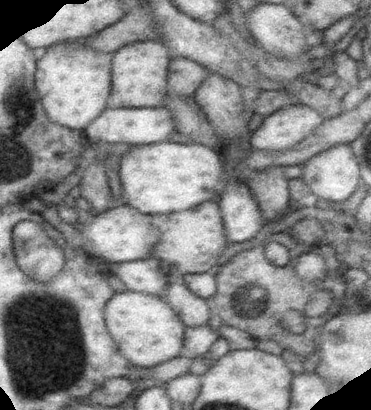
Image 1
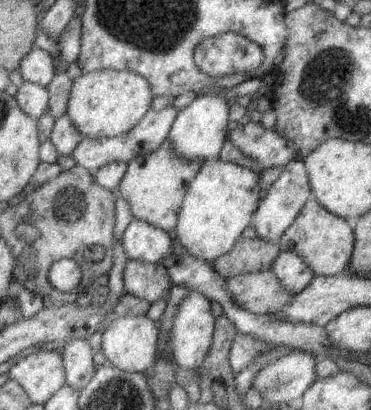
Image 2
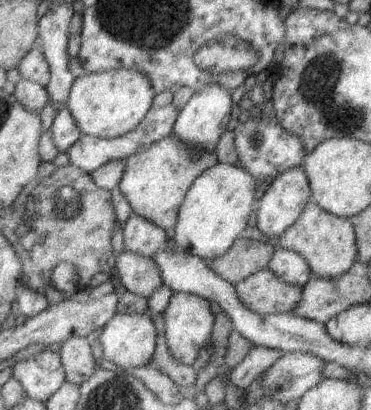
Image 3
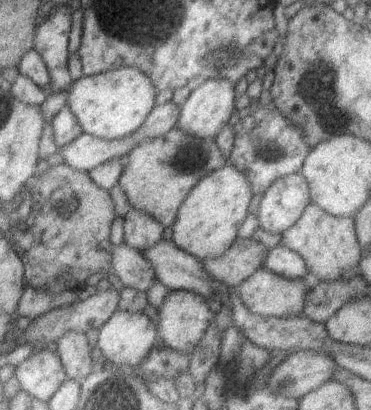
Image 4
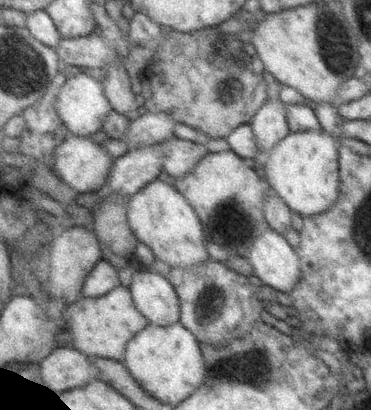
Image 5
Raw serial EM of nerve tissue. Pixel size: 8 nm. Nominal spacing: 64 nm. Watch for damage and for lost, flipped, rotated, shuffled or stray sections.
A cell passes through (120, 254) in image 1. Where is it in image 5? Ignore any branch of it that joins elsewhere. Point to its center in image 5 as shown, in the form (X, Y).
(275, 265)

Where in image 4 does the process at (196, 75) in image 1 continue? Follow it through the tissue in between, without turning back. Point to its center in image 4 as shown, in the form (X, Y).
(280, 260)

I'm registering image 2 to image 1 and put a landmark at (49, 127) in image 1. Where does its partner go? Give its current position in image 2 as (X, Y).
(326, 135)

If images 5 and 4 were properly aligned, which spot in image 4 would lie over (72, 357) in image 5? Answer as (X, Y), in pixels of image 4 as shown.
(366, 262)

